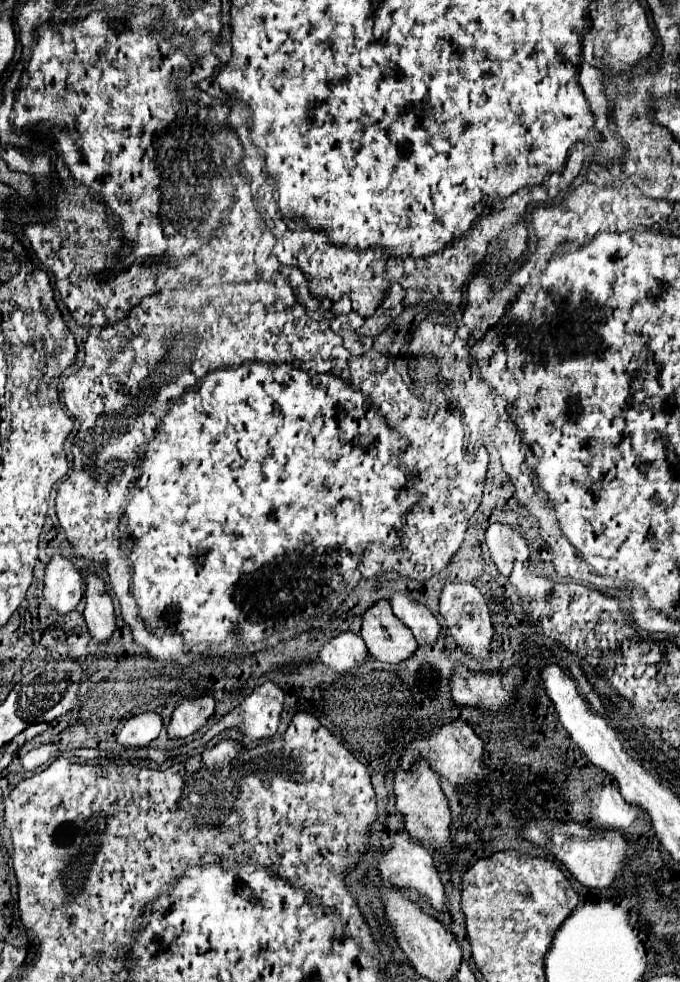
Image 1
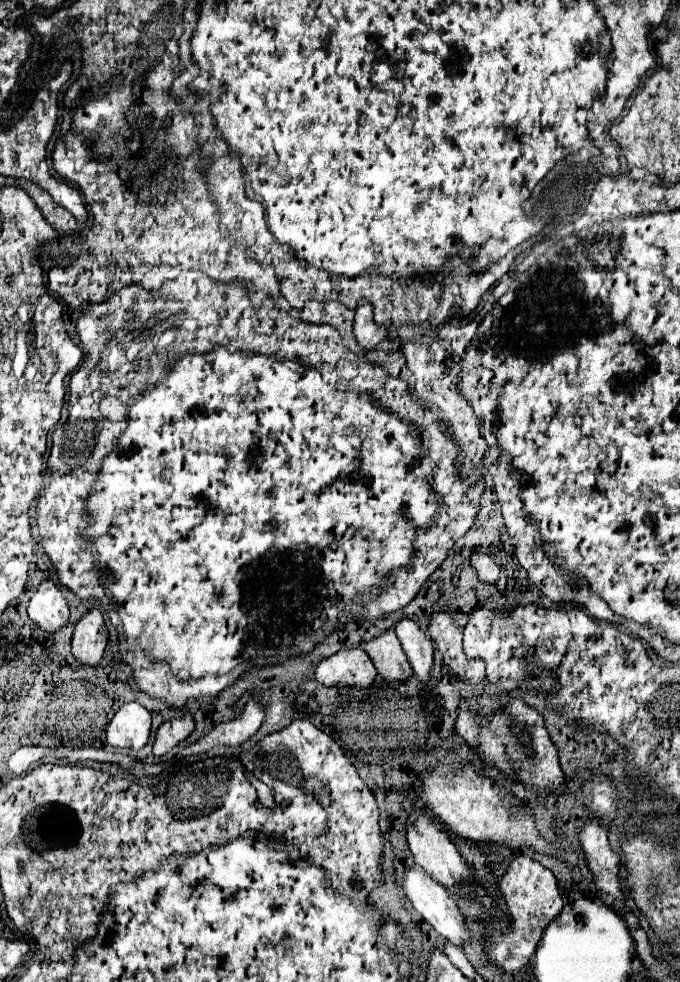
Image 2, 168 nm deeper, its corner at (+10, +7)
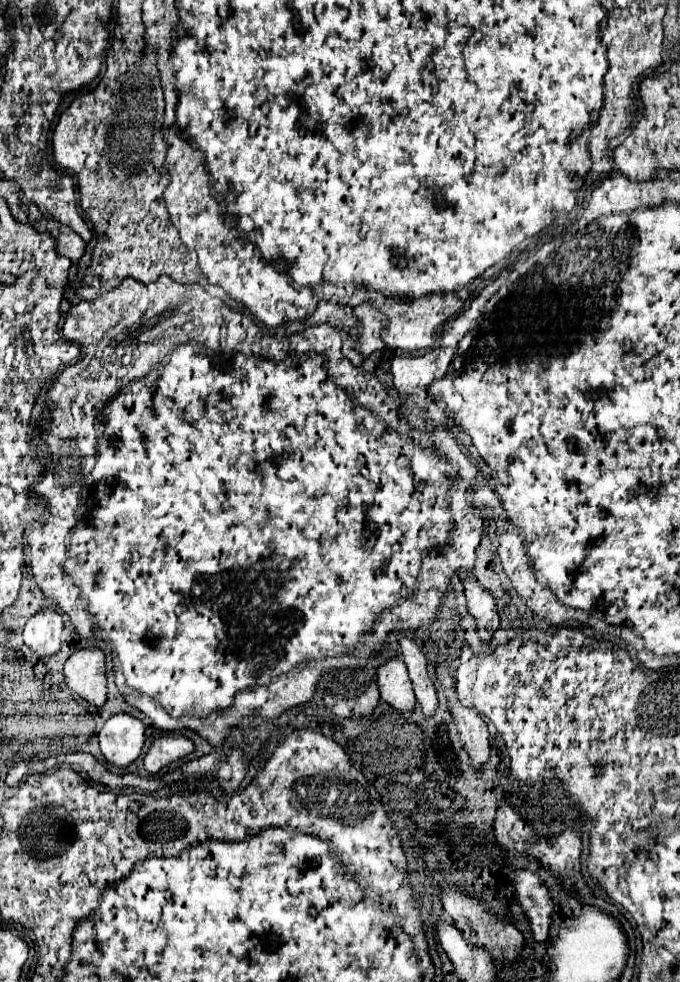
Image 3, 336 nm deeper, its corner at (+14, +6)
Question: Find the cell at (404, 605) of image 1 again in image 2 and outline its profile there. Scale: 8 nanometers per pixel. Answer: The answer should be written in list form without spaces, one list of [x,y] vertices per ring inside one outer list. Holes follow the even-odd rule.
[[[406,616],[394,626],[394,630],[402,642],[402,648],[408,656],[408,662],[414,674],[420,680],[428,680],[430,666],[432,666],[432,654],[434,654],[434,642],[426,636],[426,632],[420,630],[416,620],[406,618]]]

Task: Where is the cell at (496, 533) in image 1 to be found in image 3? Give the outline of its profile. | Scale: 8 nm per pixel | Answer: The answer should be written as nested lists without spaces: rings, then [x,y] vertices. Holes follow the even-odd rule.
[[[472,581],[464,583],[464,593],[466,593],[466,607],[468,607],[468,613],[476,621],[476,631],[478,631],[480,641],[490,643],[492,633],[488,631],[496,631],[500,623],[500,617],[494,605],[494,597]]]

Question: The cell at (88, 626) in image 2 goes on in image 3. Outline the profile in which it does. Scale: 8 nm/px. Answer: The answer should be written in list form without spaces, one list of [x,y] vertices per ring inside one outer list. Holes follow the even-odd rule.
[[[78,649],[64,667],[66,685],[92,703],[94,707],[104,707],[108,699],[106,673],[104,673],[104,653],[100,649]]]

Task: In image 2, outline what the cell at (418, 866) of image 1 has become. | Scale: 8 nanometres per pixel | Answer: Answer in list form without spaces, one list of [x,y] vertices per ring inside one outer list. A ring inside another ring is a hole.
[[[406,864],[404,866],[404,894],[410,900],[410,904],[414,906],[414,910],[440,934],[444,936],[450,944],[454,946],[462,946],[464,942],[468,942],[470,934],[464,926],[464,916],[458,912],[456,900],[448,894],[448,890],[444,886],[440,886],[428,872],[422,872],[422,868],[418,868],[416,864]]]

